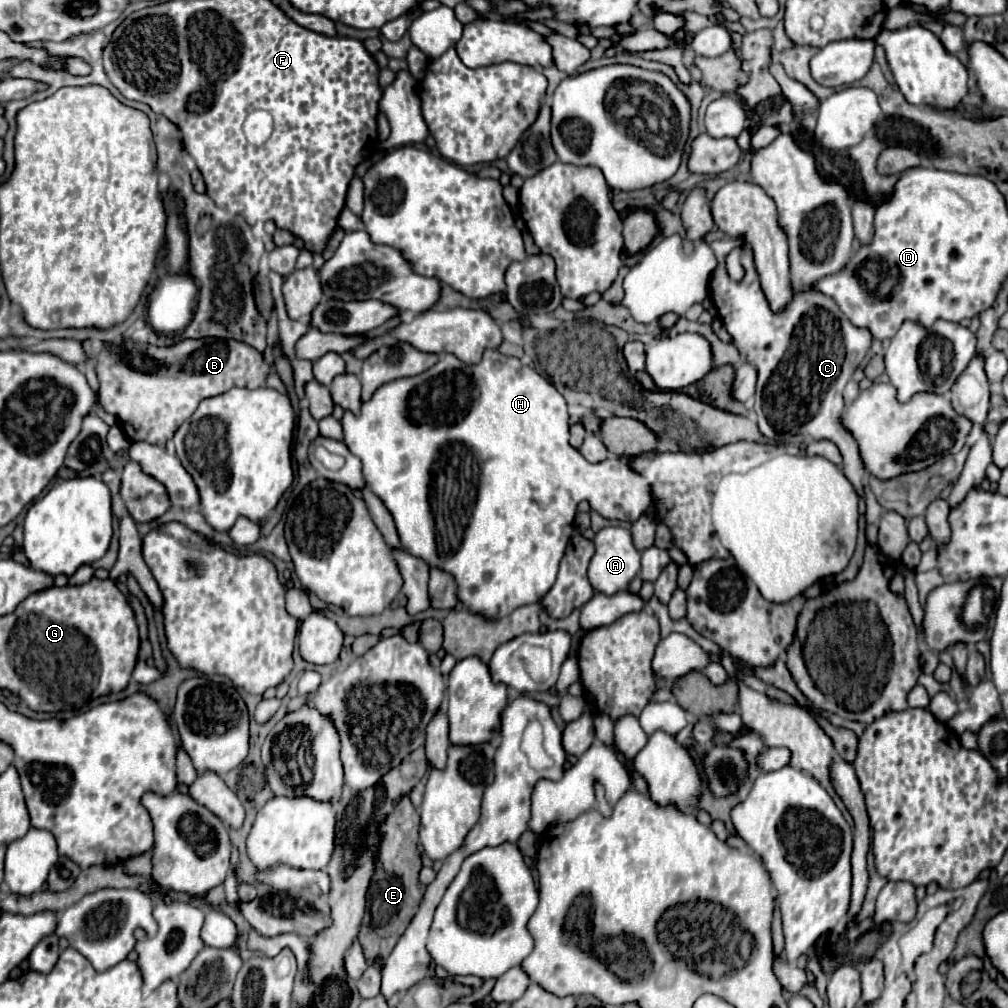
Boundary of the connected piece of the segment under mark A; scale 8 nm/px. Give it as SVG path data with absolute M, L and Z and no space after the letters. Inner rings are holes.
M609 526L609 528L603 528L601 532L597 532L593 542L597 548L597 552L589 564L589 582L591 582L593 590L603 592L607 596L617 594L619 590L627 590L631 580L641 570L641 562L639 562L641 554L635 550L635 546L631 542L631 532L625 528L619 528L619 526Z

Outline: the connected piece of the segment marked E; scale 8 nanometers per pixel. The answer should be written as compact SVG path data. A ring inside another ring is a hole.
M405 796L395 806L393 814L383 824L383 842L381 852L377 858L377 870L371 880L369 892L367 892L367 912L359 930L359 942L365 950L367 960L375 958L387 958L391 950L395 948L397 940L413 920L413 916L419 910L419 904L423 900L423 888L419 882L419 870L421 870L421 852L419 852L419 812L413 808L411 800ZM363 934L369 934L367 940L363 940Z

